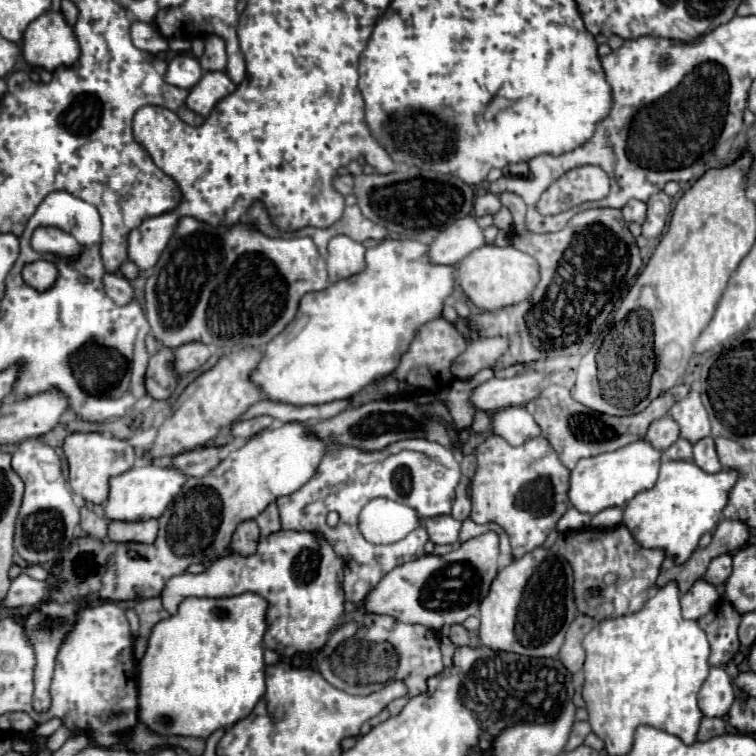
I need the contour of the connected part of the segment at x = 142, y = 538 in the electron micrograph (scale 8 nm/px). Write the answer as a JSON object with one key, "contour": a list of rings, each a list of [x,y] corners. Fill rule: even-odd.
{"contour":[[[158,519],[152,521],[110,521],[108,537],[116,543],[136,541],[136,543],[152,543],[158,535]]]}

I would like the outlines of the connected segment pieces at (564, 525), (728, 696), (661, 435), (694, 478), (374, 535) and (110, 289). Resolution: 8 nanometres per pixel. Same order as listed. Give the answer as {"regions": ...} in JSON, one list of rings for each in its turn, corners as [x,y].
{"regions":[[[[570,507],[570,509],[564,513],[564,517],[560,519],[560,523],[558,523],[558,531],[566,533],[566,531],[574,531],[574,529],[584,529],[584,527],[590,525],[590,519],[592,519],[590,515],[580,513],[578,509]]],[[[712,667],[700,693],[698,707],[706,717],[722,717],[734,701],[734,689],[728,673],[722,667]]],[[[670,415],[660,417],[660,421],[654,421],[646,433],[646,439],[660,451],[668,449],[680,435],[680,429],[676,425],[676,421],[672,421]]],[[[666,461],[660,467],[660,477],[652,489],[638,493],[624,507],[624,525],[634,539],[650,549],[664,549],[674,555],[676,563],[684,563],[704,533],[712,533],[720,523],[722,509],[738,479],[736,469],[722,469],[720,473],[704,473],[694,461]]],[[[372,499],[360,513],[360,531],[372,544],[390,544],[420,525],[416,513],[390,499]]],[[[106,273],[106,275],[102,277],[102,283],[104,283],[106,295],[108,295],[114,303],[126,305],[128,301],[132,301],[134,293],[132,293],[132,287],[130,287],[130,283],[128,283],[126,277],[122,277],[122,275],[118,275],[118,273]]]]}

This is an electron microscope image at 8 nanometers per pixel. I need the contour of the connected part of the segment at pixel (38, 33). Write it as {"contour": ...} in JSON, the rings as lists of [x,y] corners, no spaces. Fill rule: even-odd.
{"contour":[[[48,11],[24,31],[22,55],[30,67],[54,71],[60,65],[72,65],[80,55],[80,47],[62,13]]]}

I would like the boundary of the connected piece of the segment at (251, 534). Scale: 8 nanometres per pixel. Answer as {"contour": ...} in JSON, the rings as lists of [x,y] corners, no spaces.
{"contour":[[[244,521],[238,525],[238,529],[232,537],[230,551],[240,553],[240,555],[252,555],[252,553],[256,553],[258,539],[260,539],[260,529],[258,529],[256,521]]]}

